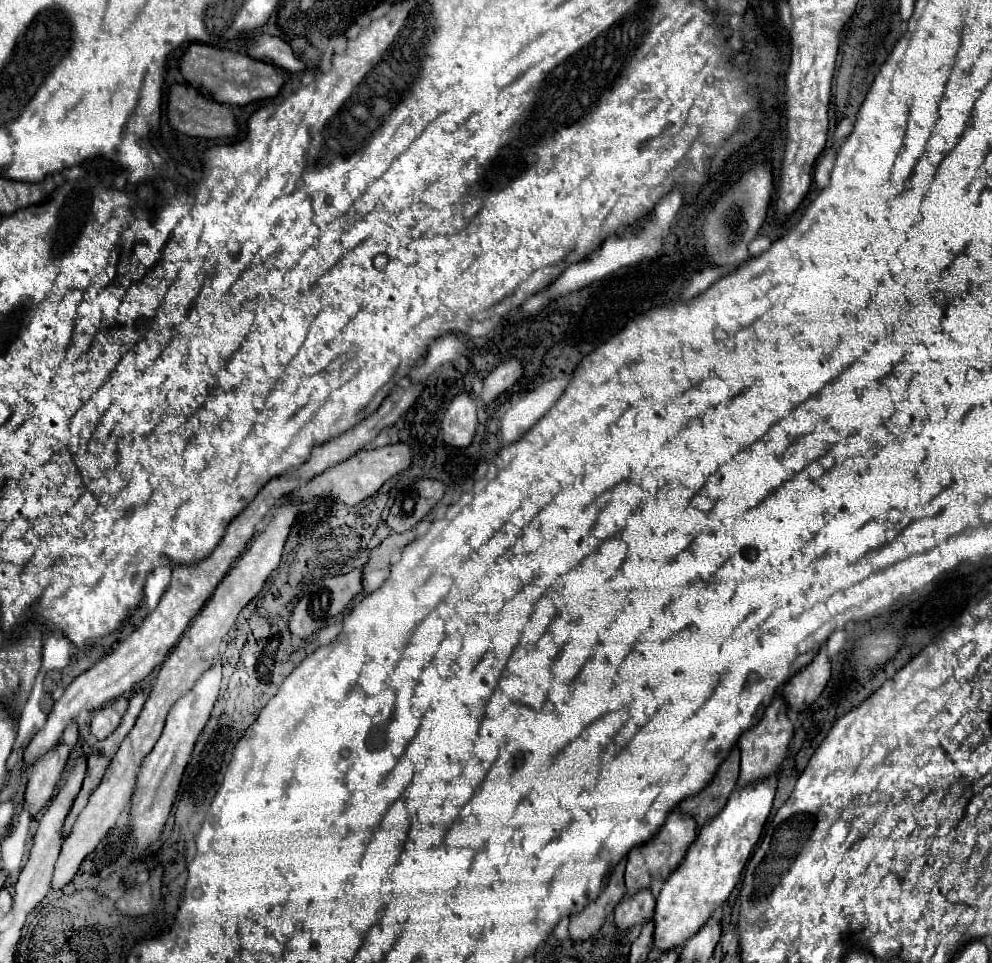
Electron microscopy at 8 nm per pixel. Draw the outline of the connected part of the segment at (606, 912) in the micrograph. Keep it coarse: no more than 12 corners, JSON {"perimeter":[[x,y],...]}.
{"perimeter":[[626,858],[608,886],[582,912],[570,916],[570,938],[586,940],[626,894]]}

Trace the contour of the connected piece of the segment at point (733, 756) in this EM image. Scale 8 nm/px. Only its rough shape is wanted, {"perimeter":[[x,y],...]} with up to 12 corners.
{"perimeter":[[730,750],[702,792],[680,810],[698,826],[724,808],[740,774],[740,750]]}

